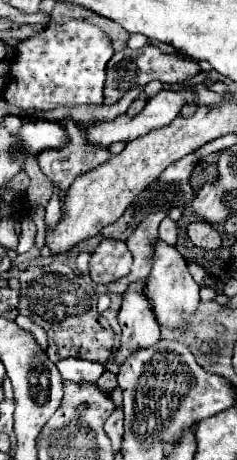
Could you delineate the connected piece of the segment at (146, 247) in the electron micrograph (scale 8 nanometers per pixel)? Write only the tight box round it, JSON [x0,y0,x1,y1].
[106,213,166,293]

